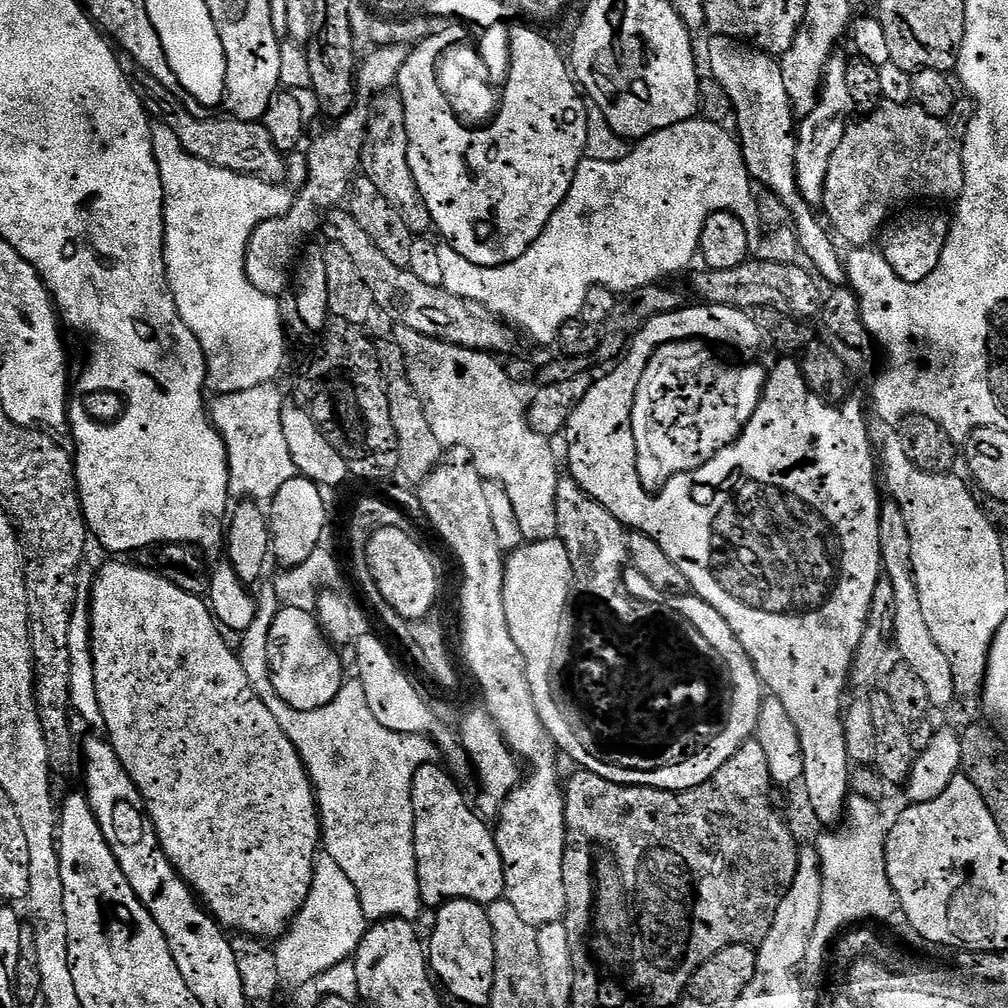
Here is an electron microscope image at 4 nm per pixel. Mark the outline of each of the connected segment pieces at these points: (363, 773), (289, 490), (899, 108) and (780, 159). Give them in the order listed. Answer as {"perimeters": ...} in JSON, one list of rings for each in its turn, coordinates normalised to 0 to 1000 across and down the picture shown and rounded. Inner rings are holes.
{"perimeters":[[[[255,670],[252,682],[296,744],[306,770],[319,791],[315,801],[320,844],[331,851],[331,855],[335,855],[343,871],[347,871],[353,880],[362,909],[369,915],[386,911],[412,914],[419,902],[419,894],[413,862],[413,809],[409,799],[409,781],[411,770],[418,760],[434,753],[435,739],[432,733],[412,726],[392,726],[379,720],[363,696],[363,685],[356,673],[349,673],[346,679],[344,676],[329,695],[311,706],[297,706],[288,701],[274,688],[265,670]]],[[[295,471],[284,478],[273,493],[268,497],[268,523],[269,523],[269,551],[279,556],[282,562],[291,562],[304,558],[308,550],[312,549],[313,543],[322,535],[321,523],[325,520],[325,504],[321,501],[322,489],[318,481],[306,476],[304,473]]],[[[877,101],[877,102],[874,102],[874,104],[875,104],[875,105],[874,105],[874,107],[873,107],[873,108],[871,108],[871,109],[870,109],[870,111],[865,111],[865,112],[863,112],[863,113],[862,113],[862,115],[861,115],[861,116],[859,116],[859,117],[858,117],[858,119],[853,119],[853,120],[851,120],[851,121],[850,121],[850,119],[849,119],[849,120],[848,120],[848,121],[845,121],[845,122],[842,122],[842,123],[841,123],[841,125],[840,125],[840,127],[839,127],[839,129],[838,129],[838,131],[837,131],[837,136],[836,136],[836,137],[835,137],[835,141],[834,141],[834,144],[833,144],[833,145],[831,145],[831,147],[830,147],[830,151],[829,151],[829,154],[828,154],[828,155],[827,155],[827,156],[826,156],[826,158],[825,158],[825,168],[824,168],[824,171],[823,171],[823,172],[822,172],[822,174],[821,174],[821,176],[820,176],[820,177],[819,177],[819,181],[818,181],[818,192],[817,192],[817,200],[816,200],[816,203],[815,203],[815,206],[816,206],[816,209],[818,209],[818,208],[819,208],[819,209],[821,209],[821,214],[822,214],[822,216],[823,216],[823,217],[825,217],[825,218],[826,218],[826,220],[827,220],[827,221],[829,221],[829,222],[830,222],[830,224],[831,224],[831,225],[833,225],[833,230],[834,230],[834,232],[835,232],[835,233],[837,233],[837,234],[842,234],[842,236],[843,236],[843,237],[845,237],[845,238],[849,238],[849,239],[845,239],[845,240],[865,240],[865,239],[868,239],[868,238],[869,238],[869,237],[870,237],[870,234],[871,234],[871,231],[872,231],[872,230],[873,230],[873,229],[874,229],[874,227],[876,227],[876,225],[877,225],[877,223],[878,223],[878,221],[879,221],[879,219],[880,219],[880,218],[881,218],[881,217],[882,217],[882,214],[881,214],[881,206],[880,206],[880,204],[879,204],[879,203],[877,203],[877,202],[901,202],[901,201],[903,201],[903,200],[904,200],[904,198],[944,198],[944,199],[947,199],[947,198],[948,198],[948,197],[949,197],[949,195],[951,195],[951,193],[952,193],[952,191],[953,191],[953,190],[955,190],[955,189],[956,189],[956,148],[955,148],[955,146],[954,146],[954,143],[953,143],[953,140],[952,140],[952,139],[951,139],[951,138],[950,138],[950,135],[947,135],[947,133],[946,133],[946,132],[944,132],[944,131],[943,131],[943,129],[942,129],[942,128],[940,128],[940,127],[939,127],[939,125],[938,125],[938,124],[937,124],[937,123],[939,123],[939,122],[938,122],[938,120],[937,120],[937,119],[936,119],[936,118],[934,118],[934,116],[931,116],[931,115],[924,115],[924,114],[923,114],[923,113],[919,113],[919,109],[915,109],[915,108],[914,108],[914,107],[912,107],[912,105],[910,105],[910,104],[909,104],[909,103],[908,103],[908,102],[905,102],[905,101],[904,101],[904,102],[902,102],[902,103],[885,103],[885,102],[880,102],[880,101]],[[869,193],[873,193],[873,198],[874,198],[874,200],[875,200],[875,201],[877,201],[877,202],[873,202],[873,203],[869,203],[869,202],[865,202],[865,203],[861,203],[861,201],[863,201],[863,200],[864,200],[864,198],[865,198],[865,194],[869,194]],[[829,194],[834,194],[834,196],[835,196],[835,197],[837,197],[837,198],[838,198],[838,200],[839,200],[839,201],[841,201],[841,202],[833,202],[833,203],[831,203],[831,204],[830,204],[830,206],[829,206]]],[[[708,34],[704,36],[702,42],[702,58],[704,60],[703,72],[716,85],[722,93],[726,105],[729,120],[732,119],[732,129],[730,128],[735,151],[738,155],[738,164],[743,176],[753,184],[765,188],[773,196],[782,208],[783,215],[786,217],[786,224],[790,229],[792,245],[804,258],[803,263],[809,268],[809,271],[816,278],[823,280],[824,285],[836,285],[840,281],[840,265],[835,252],[829,248],[829,244],[812,218],[809,205],[806,205],[797,196],[790,175],[790,147],[791,147],[791,124],[788,121],[788,101],[783,91],[780,89],[776,78],[776,69],[773,61],[769,57],[763,56],[760,52],[753,50],[731,39],[729,36]]]]}

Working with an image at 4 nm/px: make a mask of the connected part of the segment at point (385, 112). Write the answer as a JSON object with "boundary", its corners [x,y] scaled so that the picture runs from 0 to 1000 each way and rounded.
{"boundary":[[[382,89],[376,92],[372,99],[373,104],[368,104],[367,107],[361,152],[357,155],[360,174],[372,185],[373,189],[380,192],[386,207],[393,211],[396,221],[400,222],[406,231],[424,231],[421,229],[430,225],[429,213],[407,169],[401,99],[393,89]]]}

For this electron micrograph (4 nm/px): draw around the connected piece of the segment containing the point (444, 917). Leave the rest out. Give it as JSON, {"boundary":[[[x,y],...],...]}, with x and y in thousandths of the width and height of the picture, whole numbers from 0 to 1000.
{"boundary":[[[446,893],[436,898],[433,918],[429,921],[429,930],[423,933],[423,947],[432,971],[441,976],[460,996],[485,995],[492,974],[492,926],[490,913],[481,898],[470,893]]]}

